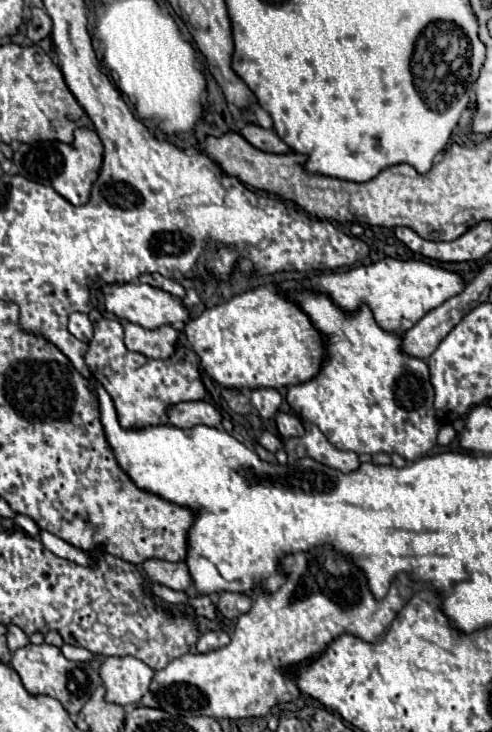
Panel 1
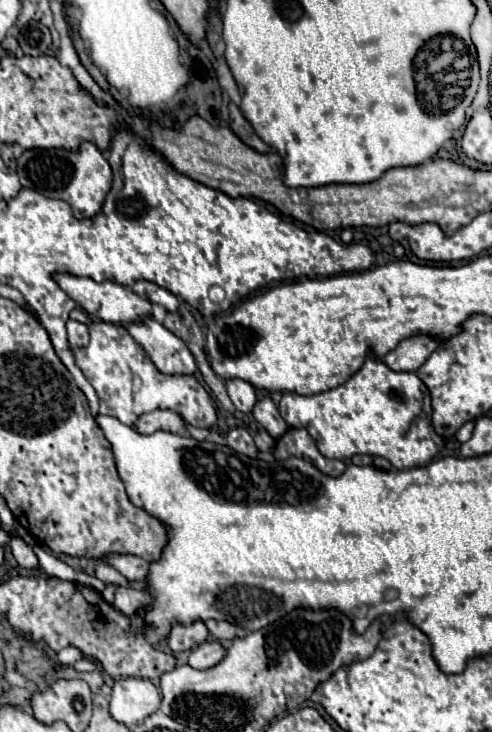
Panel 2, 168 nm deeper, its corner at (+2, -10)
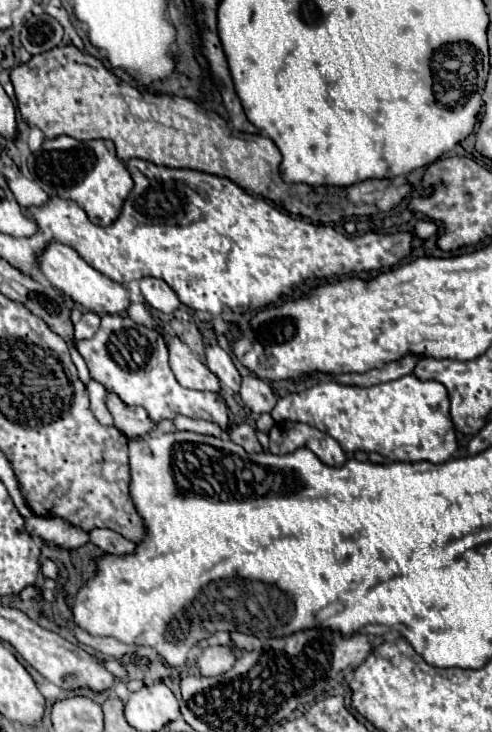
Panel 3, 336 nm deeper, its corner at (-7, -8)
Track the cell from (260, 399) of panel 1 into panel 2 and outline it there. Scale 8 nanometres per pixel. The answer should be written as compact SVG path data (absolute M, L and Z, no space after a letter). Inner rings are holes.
M230 379L230 381L226 381L226 389L228 389L228 395L230 395L232 403L236 405L236 409L242 411L242 413L246 413L246 415L250 415L252 407L258 401L254 387L250 383L246 383L246 381Z

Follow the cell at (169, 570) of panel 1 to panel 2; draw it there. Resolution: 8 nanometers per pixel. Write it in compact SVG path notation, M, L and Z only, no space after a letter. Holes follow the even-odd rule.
M110 555L106 557L106 561L118 569L128 581L136 581L136 583L146 583L148 579L148 567L150 563L136 557L136 555Z

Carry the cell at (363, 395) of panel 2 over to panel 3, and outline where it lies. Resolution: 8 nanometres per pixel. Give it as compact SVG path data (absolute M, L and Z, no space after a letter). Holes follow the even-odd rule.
M413 375L379 383L373 387L345 387L335 381L323 381L309 389L289 393L277 399L271 411L275 421L299 421L325 431L339 441L343 451L375 451L395 461L431 461L451 459L457 449L457 437L449 415L449 395L439 381L419 381Z

